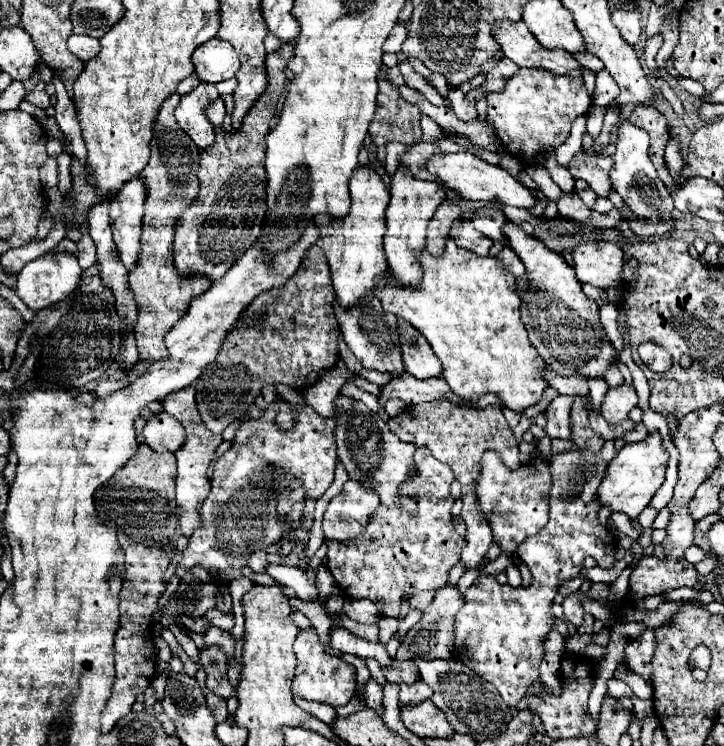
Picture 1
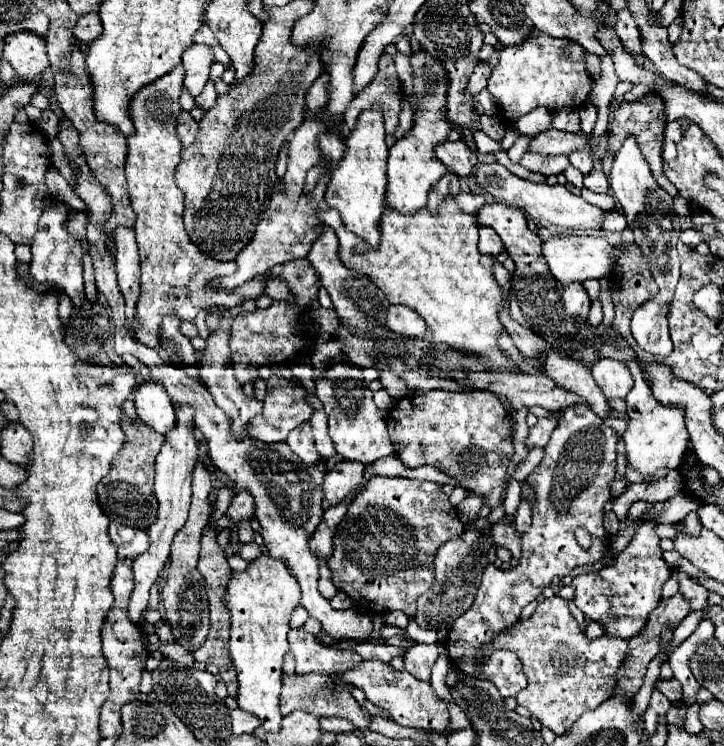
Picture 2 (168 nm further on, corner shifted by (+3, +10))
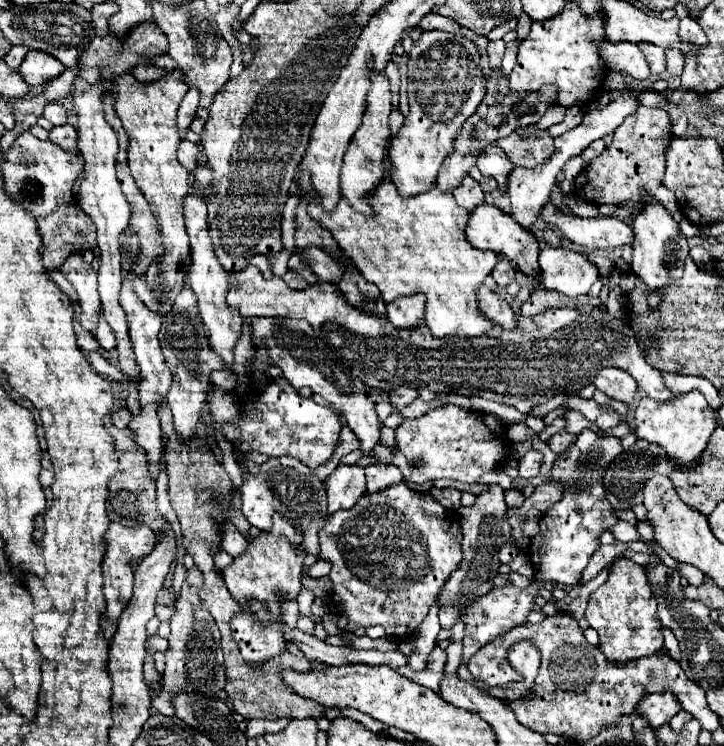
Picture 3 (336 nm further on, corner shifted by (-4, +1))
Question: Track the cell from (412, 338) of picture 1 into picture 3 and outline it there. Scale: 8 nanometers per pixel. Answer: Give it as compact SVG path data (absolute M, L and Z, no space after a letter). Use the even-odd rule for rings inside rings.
M410 295L410 297L396 299L396 303L388 305L386 317L398 329L418 327L424 321L424 297L422 295Z

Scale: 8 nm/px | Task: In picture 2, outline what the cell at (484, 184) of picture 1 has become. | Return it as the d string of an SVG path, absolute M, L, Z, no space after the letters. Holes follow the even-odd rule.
M497 162L495 164L477 164L477 182L495 200L507 202L507 204L527 212L539 226L553 230L553 232L559 232L559 234L571 234L577 230L601 230L601 224L607 216L605 210L591 206L581 196L571 194L561 184L549 186L549 184L535 184L535 182L517 178L505 166L501 166Z

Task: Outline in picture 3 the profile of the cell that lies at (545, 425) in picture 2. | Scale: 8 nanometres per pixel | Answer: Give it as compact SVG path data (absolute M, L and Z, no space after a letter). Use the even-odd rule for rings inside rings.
M530 449L524 457L518 459L518 475L524 479L532 479L540 473L540 465L542 465L544 455L538 449Z

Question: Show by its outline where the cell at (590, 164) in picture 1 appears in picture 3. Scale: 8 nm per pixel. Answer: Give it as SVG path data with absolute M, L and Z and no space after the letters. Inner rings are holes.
M516 129L508 137L498 139L496 145L504 149L504 153L508 155L508 159L512 159L514 165L522 165L528 169L548 159L548 155L552 155L554 151L554 143L548 131L530 133L524 129Z

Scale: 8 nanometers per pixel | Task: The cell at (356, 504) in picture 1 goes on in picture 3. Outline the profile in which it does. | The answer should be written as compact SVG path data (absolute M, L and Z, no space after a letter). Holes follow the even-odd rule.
M338 465L324 485L328 495L328 513L350 509L366 491L364 469L358 465Z

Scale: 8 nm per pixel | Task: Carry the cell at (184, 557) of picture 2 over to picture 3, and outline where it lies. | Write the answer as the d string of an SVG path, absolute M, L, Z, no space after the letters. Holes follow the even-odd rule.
M194 565L188 570L186 581L174 601L174 615L170 619L170 637L168 637L168 651L166 655L166 671L162 675L164 693L160 697L152 699L154 711L162 715L174 715L170 705L170 695L176 691L192 691L198 689L200 693L210 693L208 697L218 697L218 691L224 689L226 677L224 677L224 665L222 665L222 649L220 649L220 631L214 623L214 617L208 609L202 607L202 601L198 597L198 591L203 585L201 571Z

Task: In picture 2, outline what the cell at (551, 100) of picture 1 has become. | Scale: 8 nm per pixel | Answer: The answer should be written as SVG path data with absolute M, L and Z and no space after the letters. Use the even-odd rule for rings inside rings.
M533 30L525 42L499 50L499 62L489 78L489 92L501 104L501 116L515 120L537 106L561 110L565 106L581 106L591 92L593 78L585 70L585 48L569 38L553 38Z

